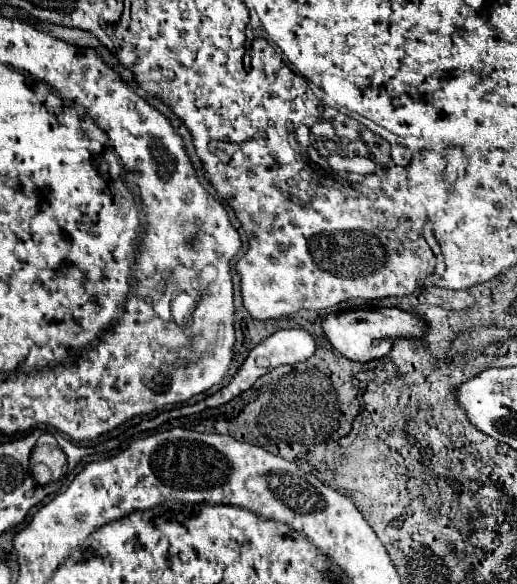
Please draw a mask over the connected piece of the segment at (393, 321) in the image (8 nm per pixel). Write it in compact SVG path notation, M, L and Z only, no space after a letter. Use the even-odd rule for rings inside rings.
M361 307L361 309L327 315L327 319L323 321L323 331L325 331L327 339L331 341L331 345L341 355L345 355L351 361L367 363L371 359L385 357L391 351L395 339L423 337L427 333L427 323L419 315L401 311L397 307L381 307L381 309L379 307Z

